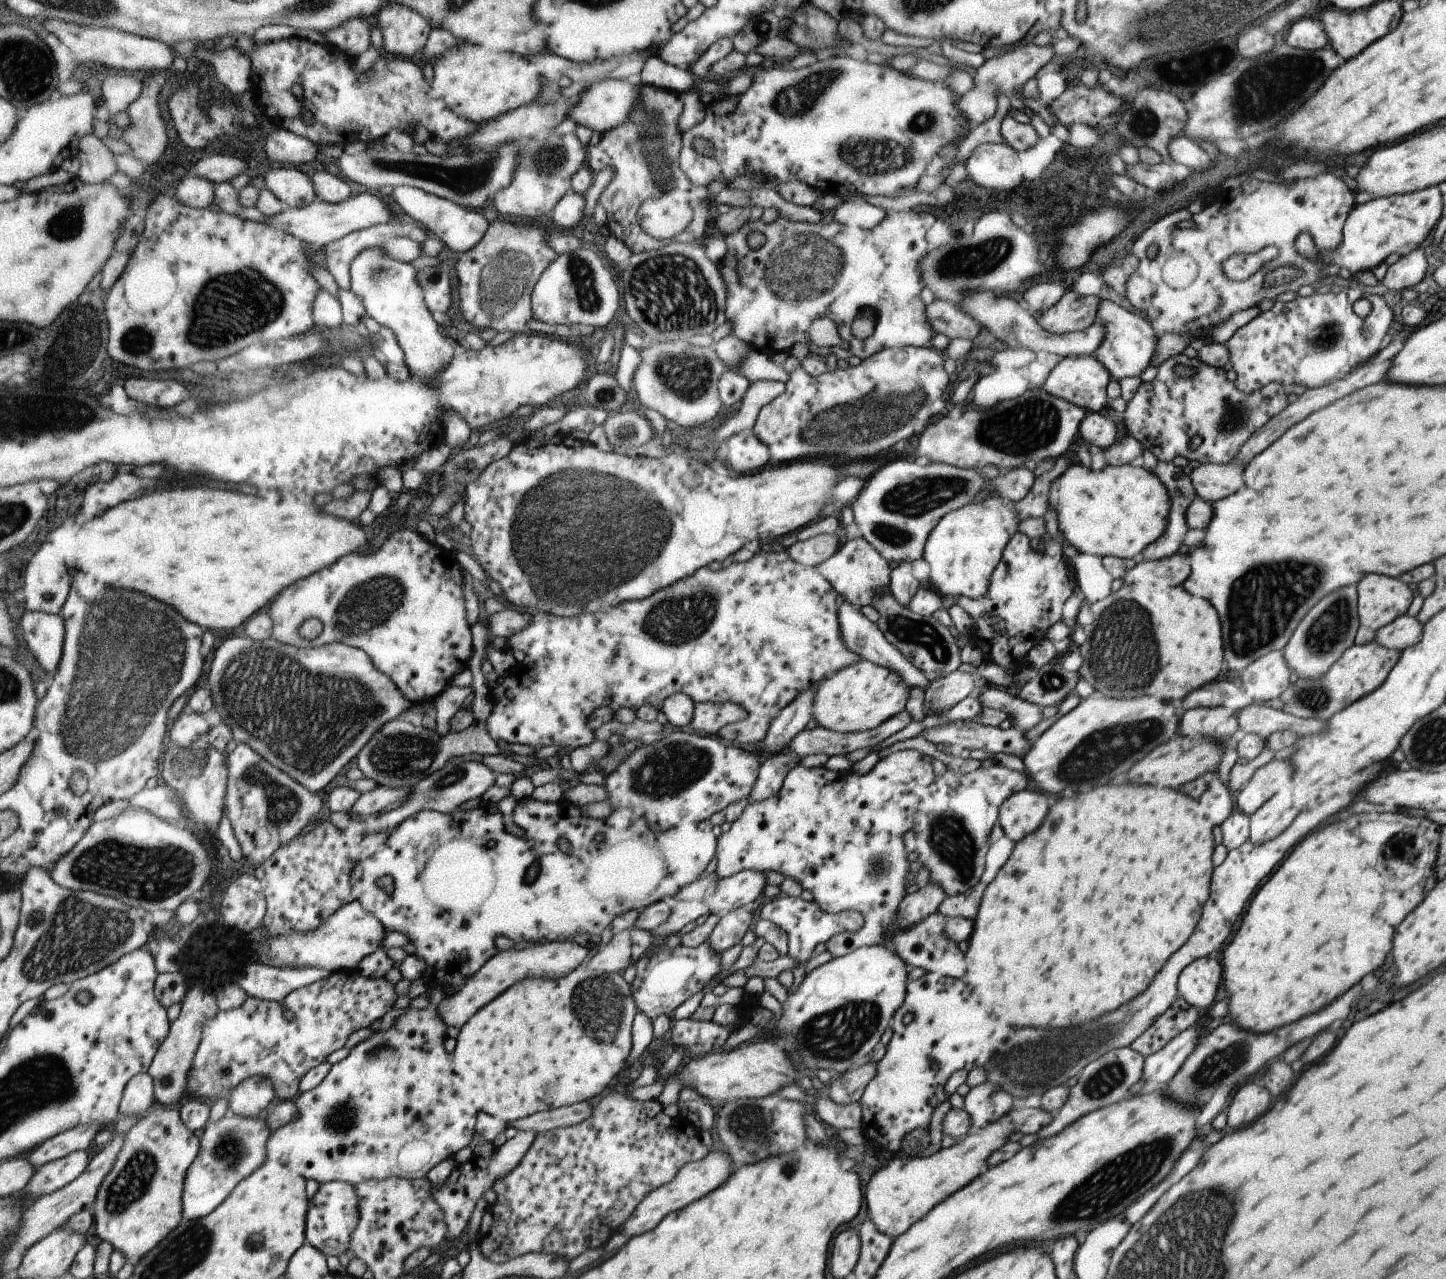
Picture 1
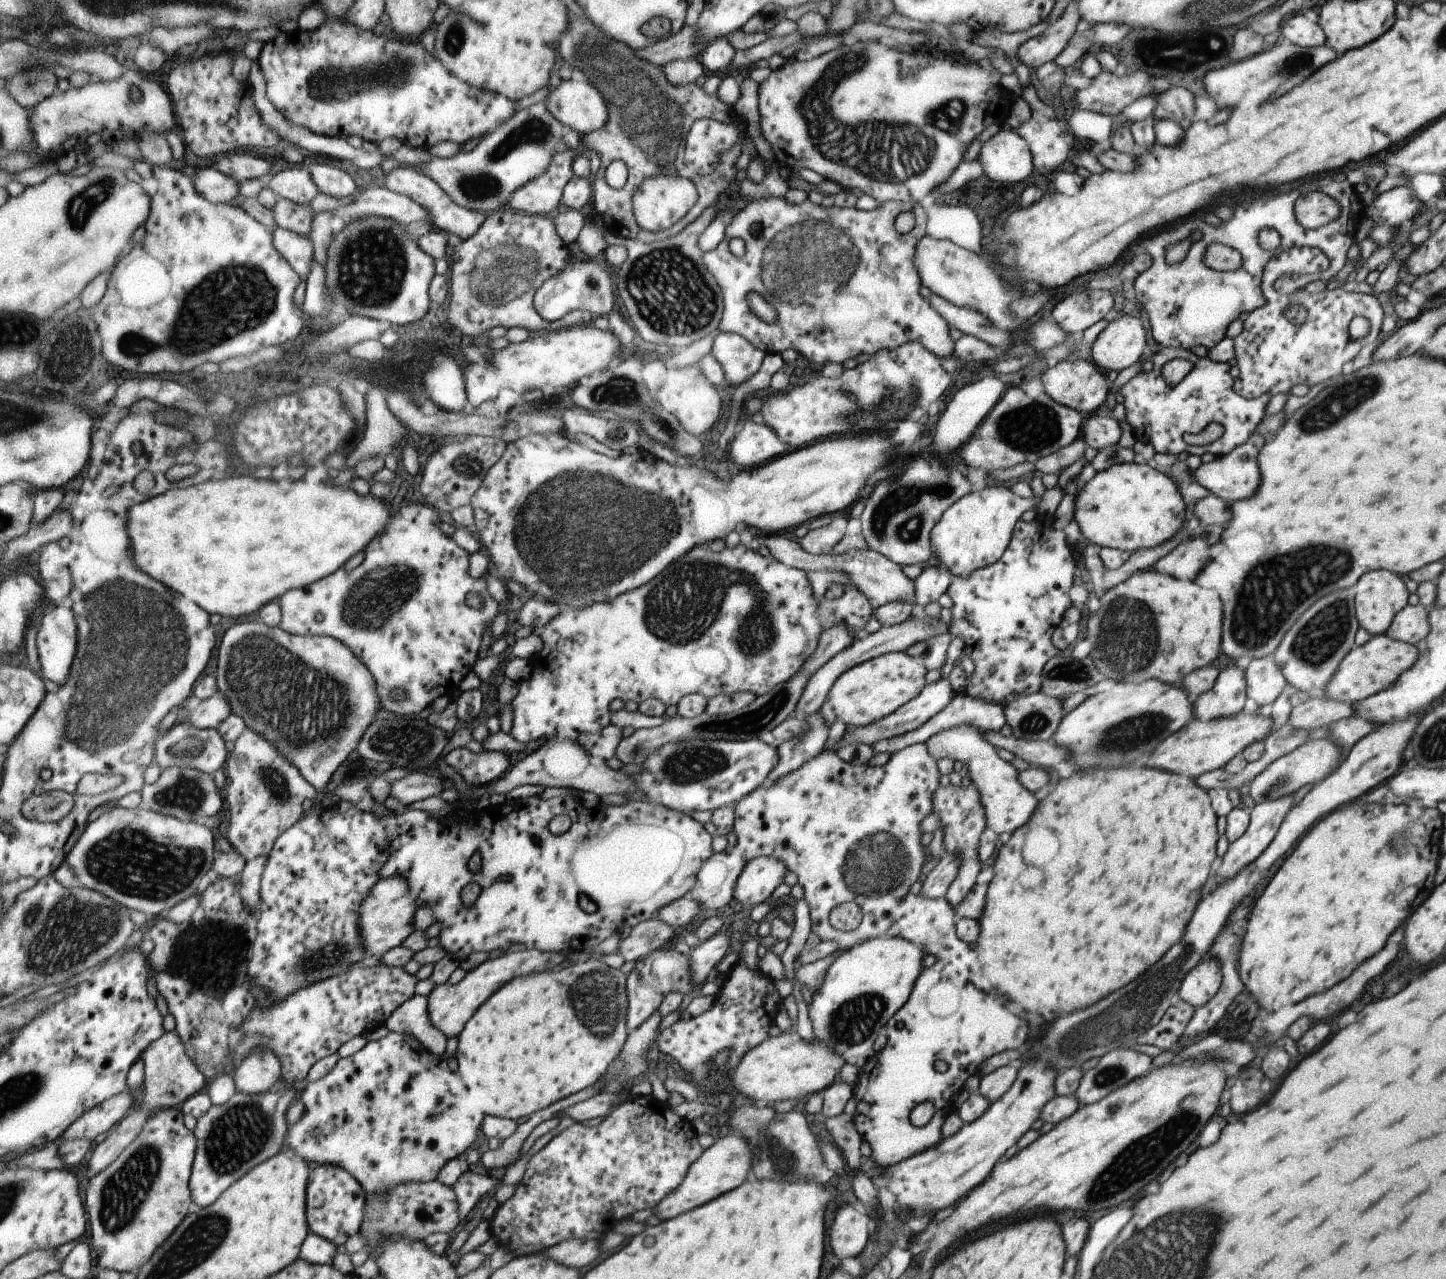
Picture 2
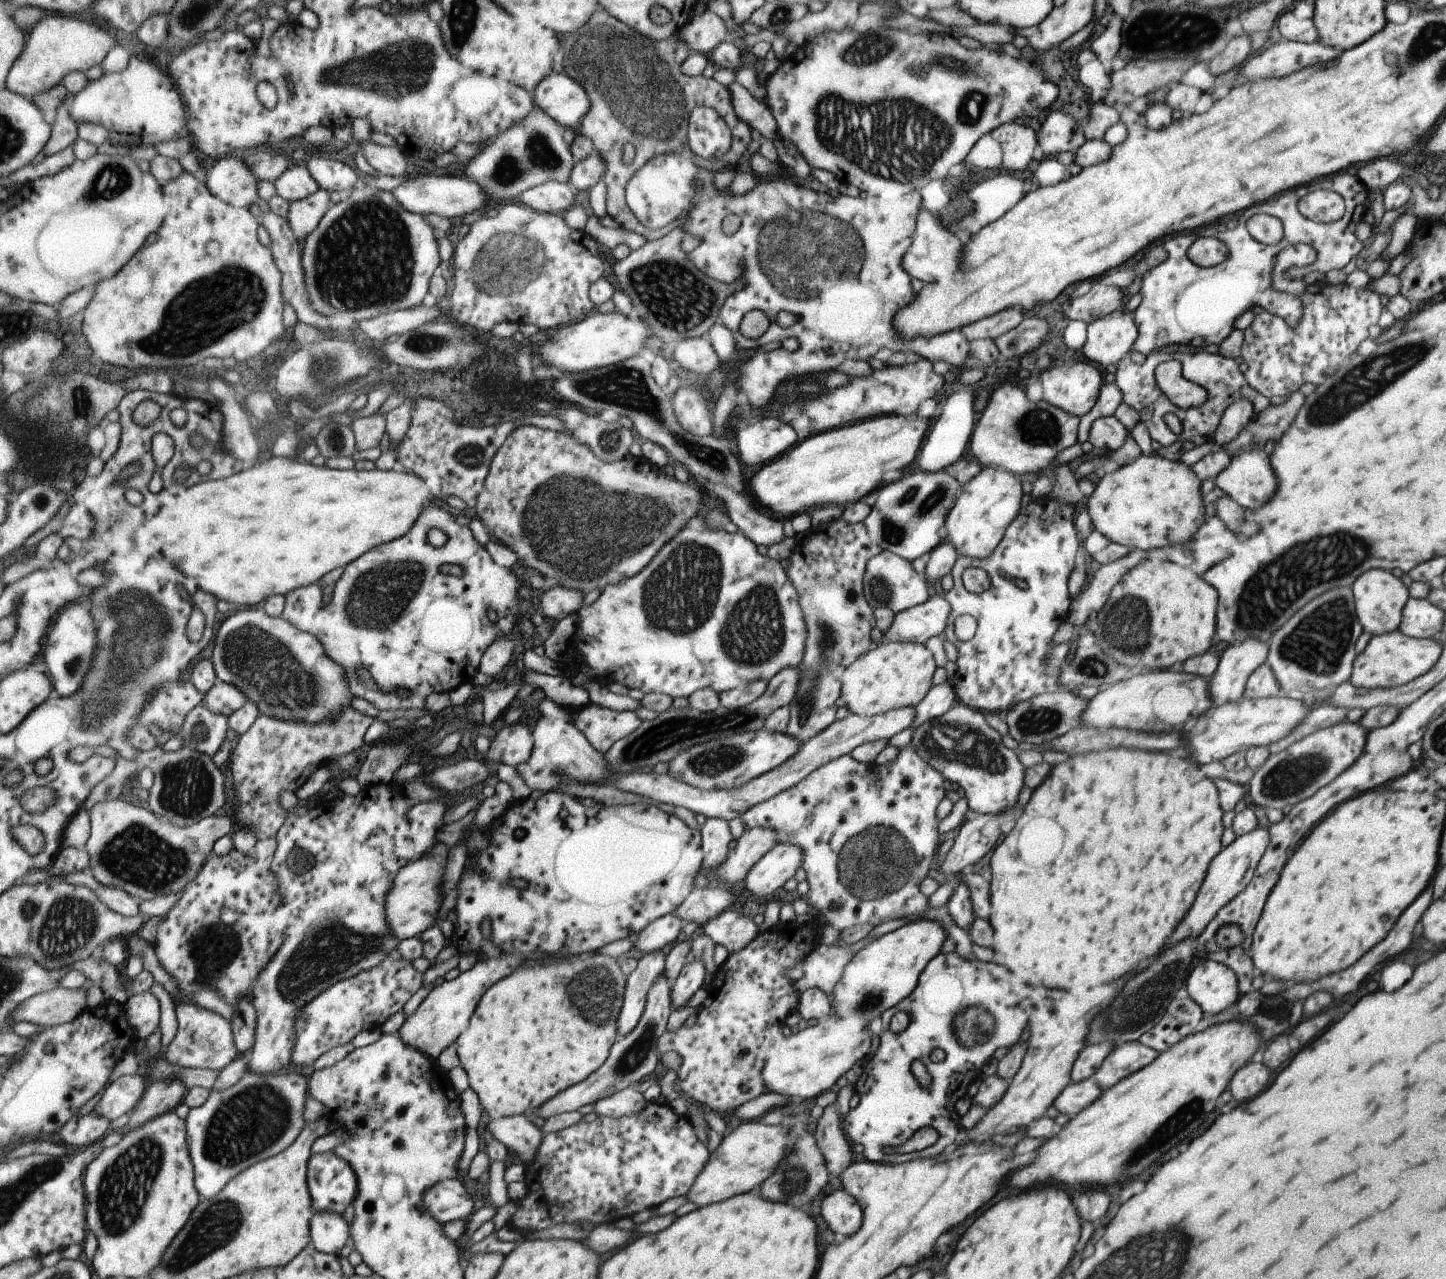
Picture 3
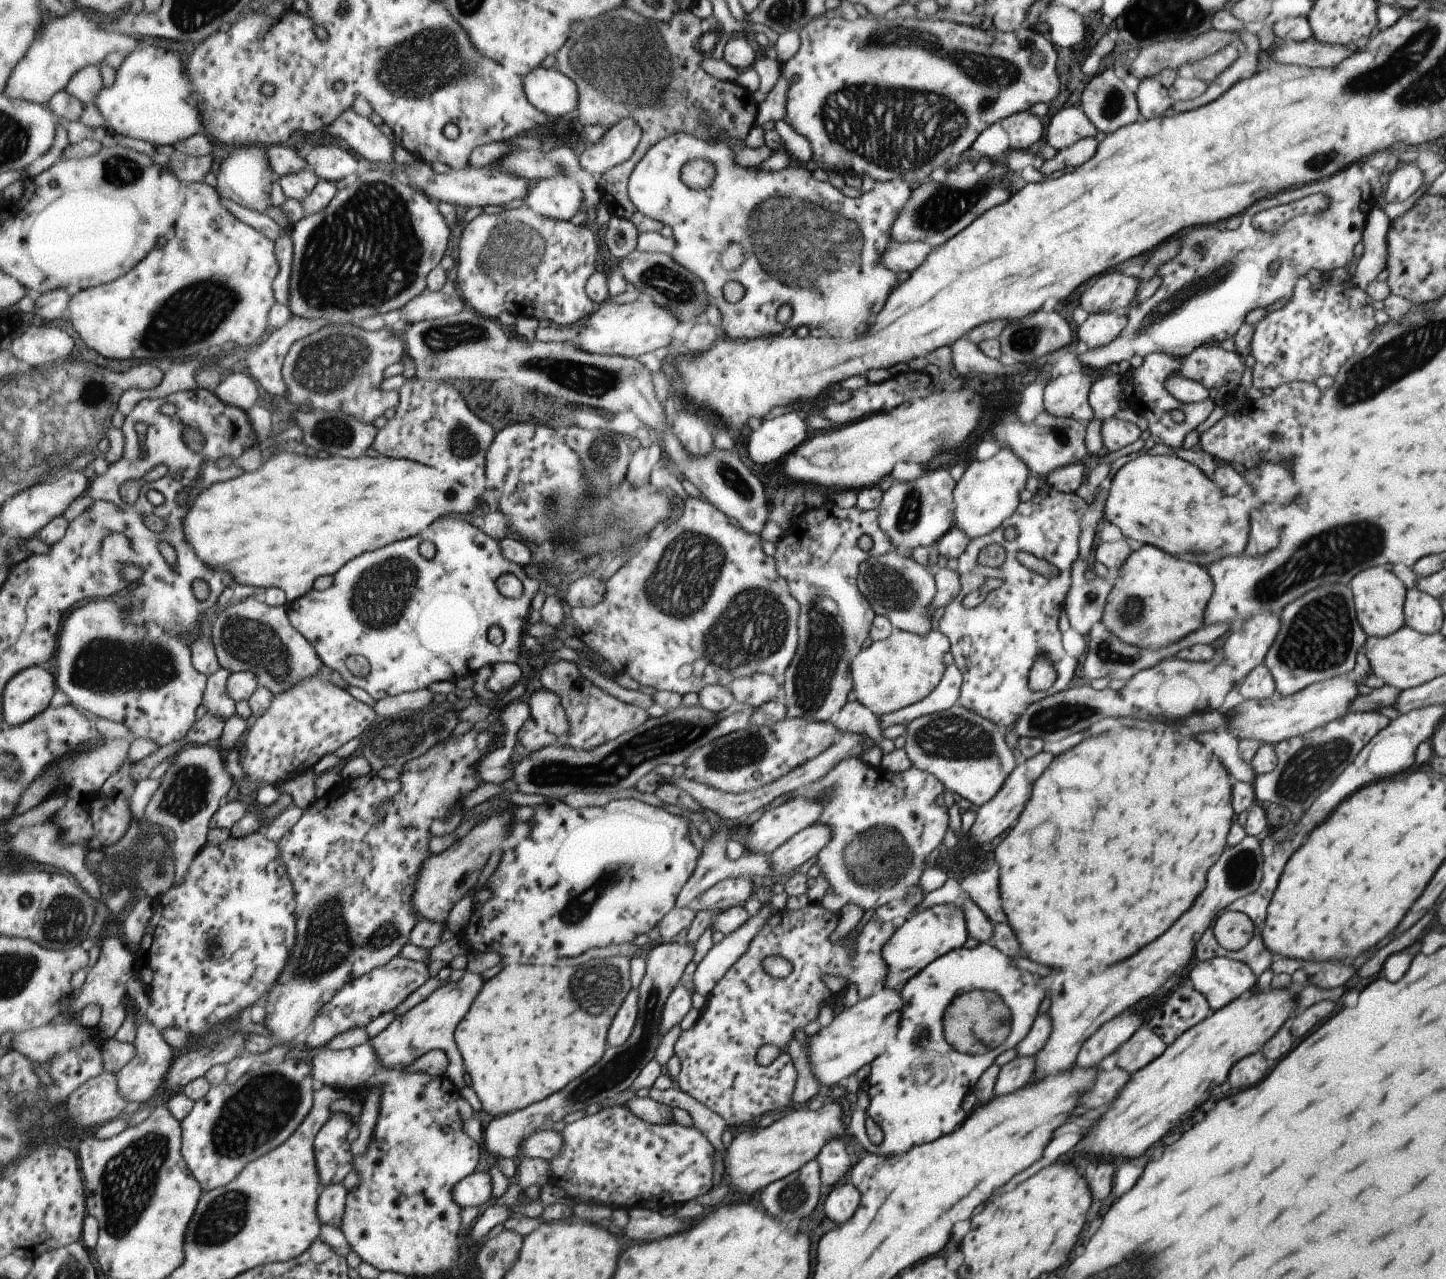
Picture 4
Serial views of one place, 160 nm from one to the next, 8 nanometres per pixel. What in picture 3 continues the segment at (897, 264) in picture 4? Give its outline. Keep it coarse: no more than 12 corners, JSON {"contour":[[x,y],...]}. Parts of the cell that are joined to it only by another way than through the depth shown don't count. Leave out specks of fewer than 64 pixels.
{"contour":[[921,204],[900,260],[910,278],[955,270],[962,242]]}

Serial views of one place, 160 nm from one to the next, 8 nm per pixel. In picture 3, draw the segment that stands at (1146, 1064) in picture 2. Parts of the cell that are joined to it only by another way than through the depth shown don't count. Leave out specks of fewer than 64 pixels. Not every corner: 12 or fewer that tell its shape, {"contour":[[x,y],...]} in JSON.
{"contour":[[1139,1041],[1115,1045],[1091,1078],[1105,1090],[1153,1062]]}

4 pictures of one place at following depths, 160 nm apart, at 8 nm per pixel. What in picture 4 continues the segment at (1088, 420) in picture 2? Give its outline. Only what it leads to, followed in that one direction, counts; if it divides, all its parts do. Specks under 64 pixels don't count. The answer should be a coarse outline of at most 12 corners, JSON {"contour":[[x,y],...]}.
{"contour":[[1111,417],[1100,429],[1103,452],[1140,438],[1130,421]]}

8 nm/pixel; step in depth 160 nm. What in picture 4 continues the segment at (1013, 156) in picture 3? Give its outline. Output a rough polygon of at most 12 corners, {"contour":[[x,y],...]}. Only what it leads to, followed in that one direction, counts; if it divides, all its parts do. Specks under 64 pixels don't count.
{"contour":[[1028,110],[999,123],[1009,150],[1027,150],[1043,134],[1039,117]]}

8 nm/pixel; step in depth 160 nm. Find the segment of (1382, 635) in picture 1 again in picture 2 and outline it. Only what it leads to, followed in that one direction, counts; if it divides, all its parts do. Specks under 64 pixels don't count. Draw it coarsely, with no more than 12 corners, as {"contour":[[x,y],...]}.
{"contour":[[1406,604],[1385,635],[1416,644],[1429,629],[1423,605]]}

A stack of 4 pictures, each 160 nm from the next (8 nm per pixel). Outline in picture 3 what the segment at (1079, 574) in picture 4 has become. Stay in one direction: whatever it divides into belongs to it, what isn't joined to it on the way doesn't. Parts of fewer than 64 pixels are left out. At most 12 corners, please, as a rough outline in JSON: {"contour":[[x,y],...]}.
{"contour":[[1137,549],[1101,565],[1068,606],[1067,622],[1081,626],[1098,613],[1110,588],[1147,556]]}

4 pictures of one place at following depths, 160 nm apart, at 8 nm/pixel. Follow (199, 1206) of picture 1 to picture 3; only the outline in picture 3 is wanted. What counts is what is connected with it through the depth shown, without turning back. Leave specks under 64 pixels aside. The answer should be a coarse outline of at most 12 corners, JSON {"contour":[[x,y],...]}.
{"contour":[[248,1072],[186,1118],[196,1187],[230,1180],[305,1128],[299,1072]]}

